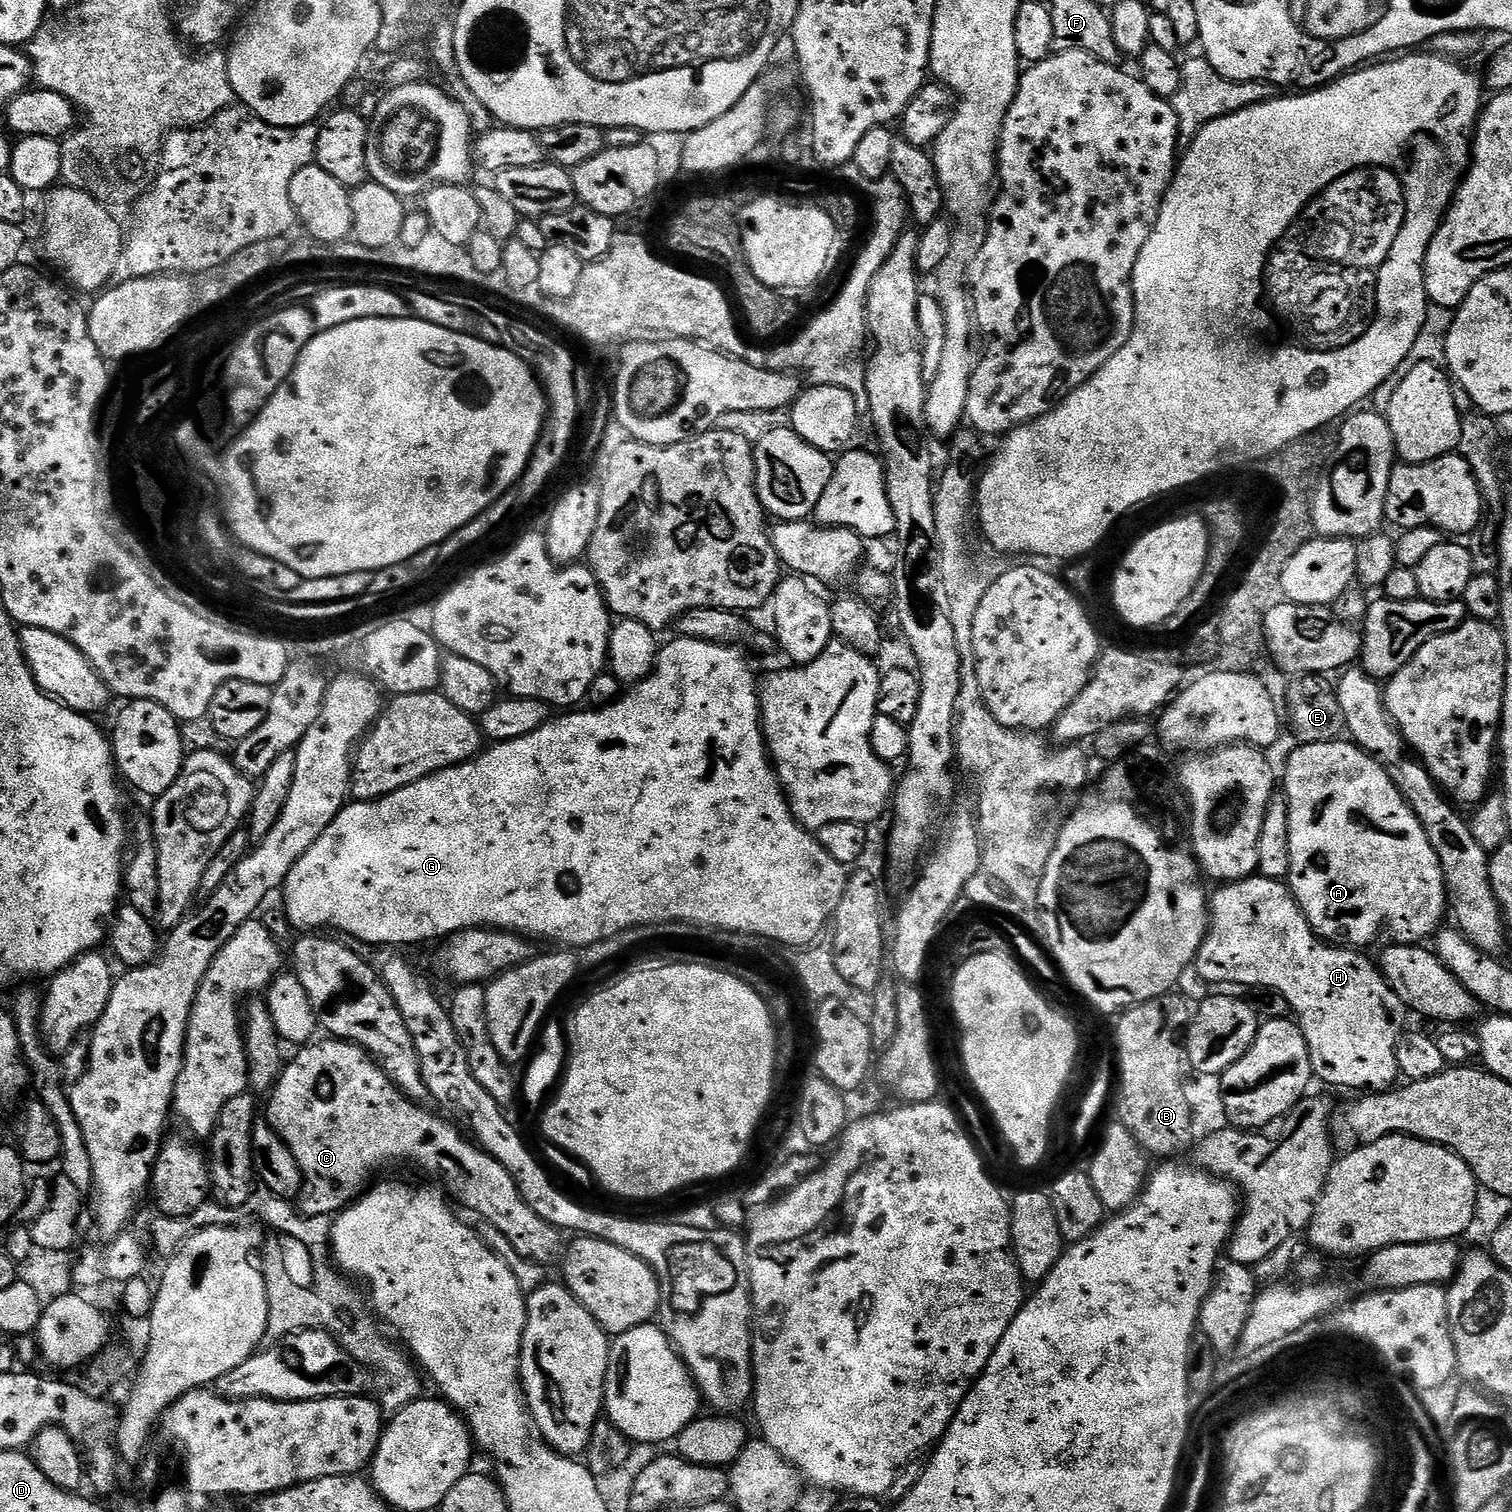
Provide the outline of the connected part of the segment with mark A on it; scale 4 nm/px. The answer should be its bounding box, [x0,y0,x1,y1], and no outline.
[1282,738,1450,950]

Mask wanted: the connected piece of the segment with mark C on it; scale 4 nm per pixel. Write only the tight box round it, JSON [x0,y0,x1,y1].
[266,1038,566,1264]

